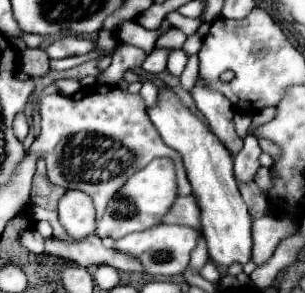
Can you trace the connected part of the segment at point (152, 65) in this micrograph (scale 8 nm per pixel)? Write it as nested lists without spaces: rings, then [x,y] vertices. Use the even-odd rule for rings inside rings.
[[[155,48],[142,63],[142,69],[146,73],[162,73],[167,66],[169,51],[167,48]]]

